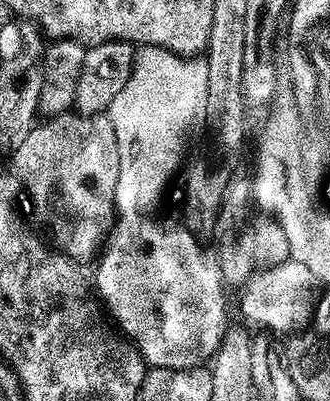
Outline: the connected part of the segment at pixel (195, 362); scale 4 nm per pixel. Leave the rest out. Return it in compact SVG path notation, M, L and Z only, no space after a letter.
M123 213L113 222L113 229L109 233L103 246L103 252L99 257L101 263L97 267L97 285L95 281L95 289L103 302L104 308L107 310L108 316L115 322L116 328L136 345L141 353L141 358L145 360L146 366L153 369L192 369L200 366L204 357L209 359L214 356L224 337L225 329L231 324L229 309L225 306L227 288L218 265L218 258L212 252L209 254L204 249L205 245L198 240L198 237L184 227L176 229L173 225L160 225L159 222L152 221L149 217L140 217L137 213Z

